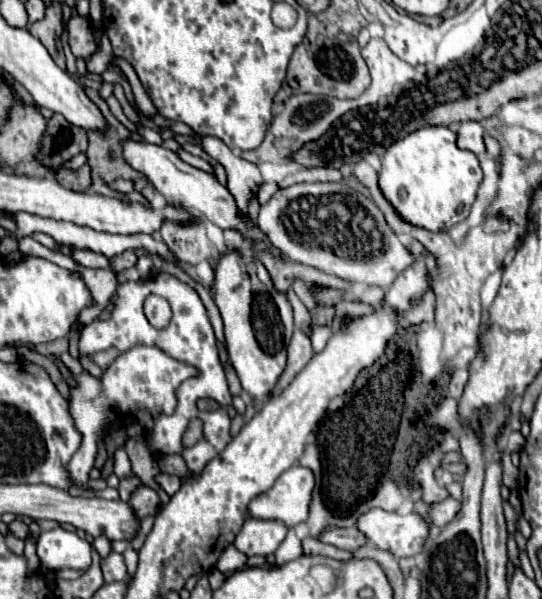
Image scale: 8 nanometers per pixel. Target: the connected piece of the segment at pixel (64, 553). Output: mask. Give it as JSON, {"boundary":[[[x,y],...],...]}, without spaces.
{"boundary":[[[62,527],[44,531],[38,539],[38,557],[44,571],[52,569],[88,569],[92,563],[90,543],[74,531]]]}

